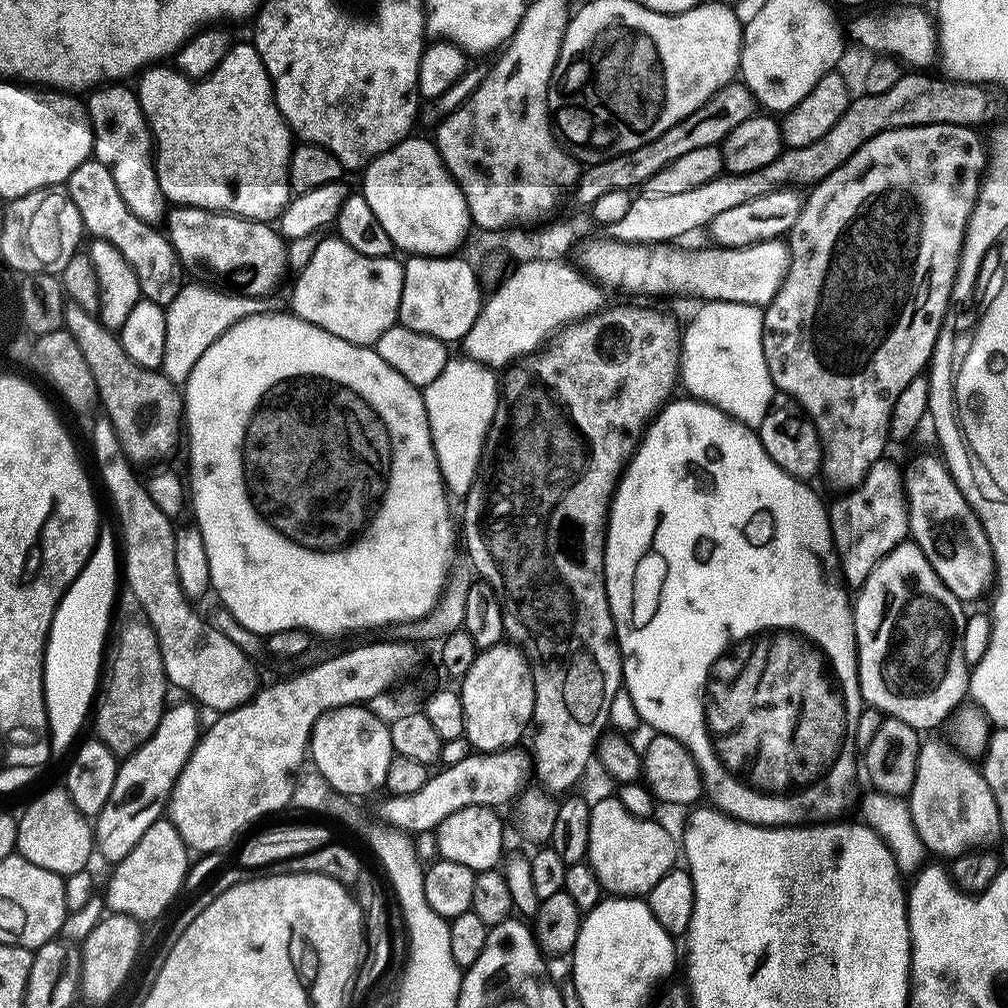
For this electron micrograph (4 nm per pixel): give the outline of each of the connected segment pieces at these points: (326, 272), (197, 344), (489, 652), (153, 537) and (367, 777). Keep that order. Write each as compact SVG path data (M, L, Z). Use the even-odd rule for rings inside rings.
M328 235L317 239L310 262L306 262L304 269L295 277L291 315L351 344L375 345L377 338L397 323L404 265L392 256L370 258L366 254L358 254L354 246L339 236Z
M188 282L180 288L174 302L166 306L166 347L160 370L173 384L180 386L187 383L202 354L229 328L248 317L273 312L278 306L272 296L234 294L222 294L208 286Z
M511 642L477 651L474 666L459 681L464 715L464 739L477 753L491 754L517 747L529 731L534 714L534 682L528 658Z
M100 416L94 424L94 430L92 432L92 442L94 444L94 454L96 456L97 462L100 464L100 474L104 480L104 484L112 496L112 500L116 506L116 510L118 512L118 516L120 518L120 522L122 524L122 532L120 528L120 534L122 537L122 558L126 560L126 566L124 562L124 578L128 580L128 584L135 596L138 600L139 604L142 606L143 612L141 612L147 619L148 623L151 625L152 629L156 632L156 637L159 640L159 649L162 650L162 658L163 658L163 668L164 672L167 674L167 678L169 683L176 689L176 687L188 692L201 707L206 706L215 713L228 712L230 709L237 708L238 706L246 703L248 700L251 700L252 697L256 694L258 690L258 683L256 684L256 674L252 668L253 663L251 659L247 658L243 652L241 652L240 648L231 642L220 632L214 625L208 624L205 626L203 620L200 618L199 614L195 612L192 608L191 604L193 604L189 597L187 597L184 591L181 588L181 582L177 578L177 567L174 563L174 532L175 527L171 517L169 517L166 513L162 512L156 504L154 504L154 500L150 498L148 494L148 489L145 486L145 483L136 476L135 472L132 470L133 465L128 457L125 455L124 451L121 448L121 443L118 442L117 434L113 430L113 426L111 421L106 416Z
M351 704L345 708L331 708L328 712L323 712L323 714L318 718L318 722L312 727L312 739L310 741L310 760L316 763L314 766L315 771L319 773L322 778L329 783L329 786L336 791L340 791L342 795L349 798L357 798L356 796L364 796L367 792L372 792L375 788L378 790L384 788L384 783L386 782L386 770L390 770L390 762L394 755L392 750L392 743L390 742L390 730L388 729L388 724L385 721L380 721L374 713L371 712L371 707L361 706L358 704Z

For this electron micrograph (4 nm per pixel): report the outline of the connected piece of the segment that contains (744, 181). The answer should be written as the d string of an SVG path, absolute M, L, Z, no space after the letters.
M908 70L898 78L897 84L891 90L885 90L883 94L866 96L857 95L849 104L846 114L834 122L832 129L822 138L810 142L810 146L798 146L797 148L785 147L780 156L770 162L770 166L764 166L762 170L756 170L750 174L734 176L731 174L721 174L714 177L710 182L702 182L702 186L694 186L694 190L685 190L679 194L651 194L633 195L630 202L630 210L619 222L607 225L606 236L610 240L620 240L626 244L667 244L676 242L679 236L688 236L691 232L696 232L699 228L707 229L722 214L722 210L731 210L733 206L742 206L742 202L750 202L762 194L770 194L774 190L785 186L815 186L822 183L838 166L842 166L856 153L859 148L870 138L882 134L886 130L898 130L899 128L913 128L914 126L930 126L931 124L957 124L958 126L980 126L983 120L988 120L996 112L996 104L992 101L992 96L987 87L983 84L967 84L964 80L953 80L940 76L928 76L924 70Z

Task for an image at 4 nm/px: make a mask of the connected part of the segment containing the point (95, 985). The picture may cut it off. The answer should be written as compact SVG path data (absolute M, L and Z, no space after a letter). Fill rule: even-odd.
M121 912L105 914L90 930L88 937L82 942L82 961L80 963L80 992L88 1000L96 1004L104 1004L119 993L126 982L130 970L136 967L136 957L140 955L142 939L141 921Z

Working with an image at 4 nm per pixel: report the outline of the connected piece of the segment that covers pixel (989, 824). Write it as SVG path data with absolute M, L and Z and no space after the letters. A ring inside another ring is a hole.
M925 739L920 745L914 786L906 801L917 836L929 853L937 852L940 856L955 858L974 847L987 845L991 836L1001 835L998 802L994 802L994 794L986 782L983 771L972 764L975 763L969 757L963 756L957 748L952 747L947 739Z

